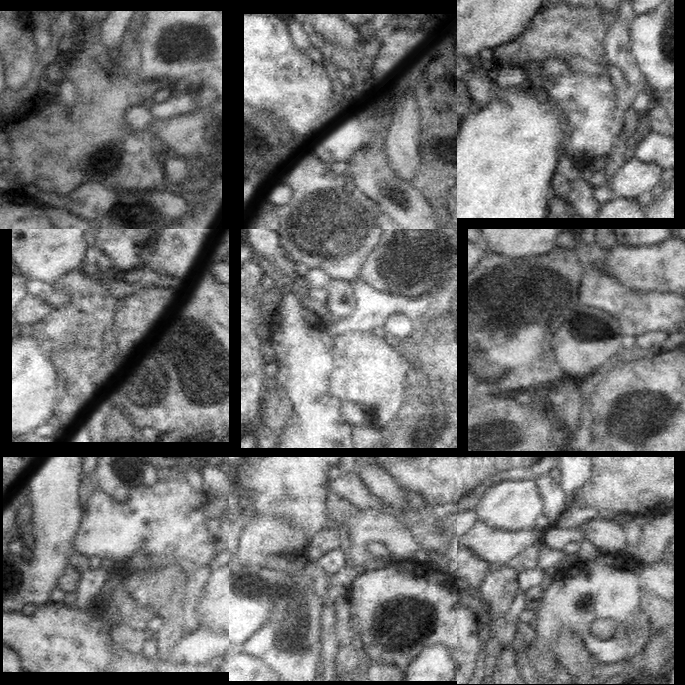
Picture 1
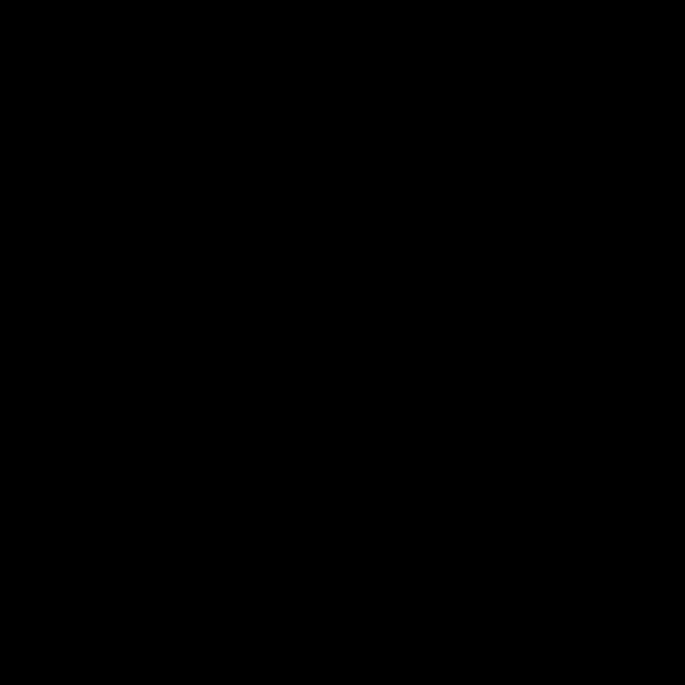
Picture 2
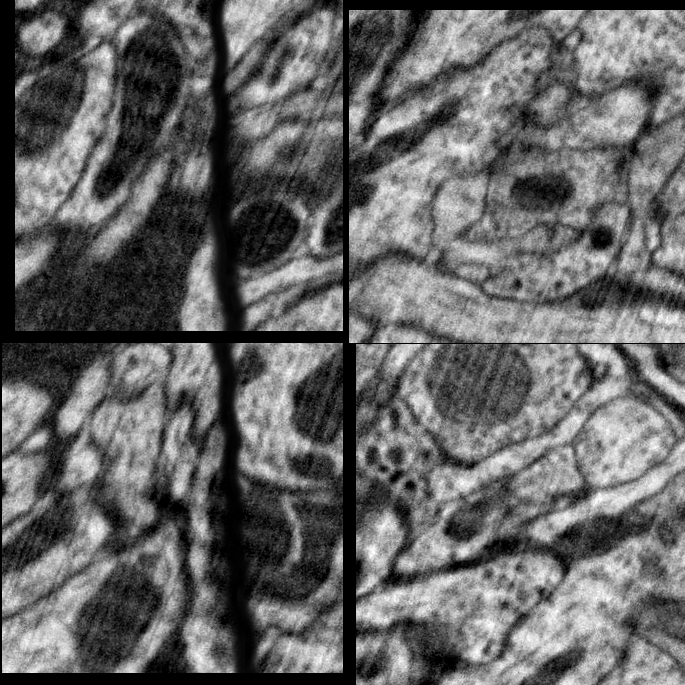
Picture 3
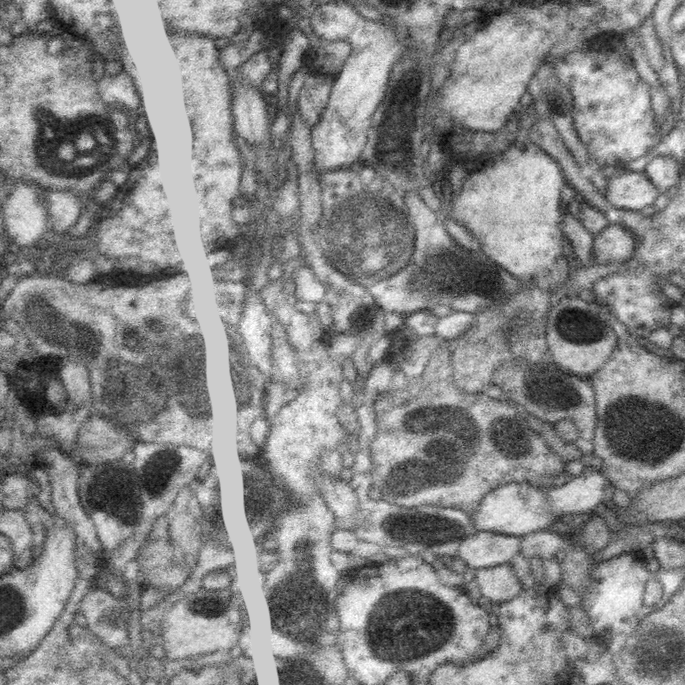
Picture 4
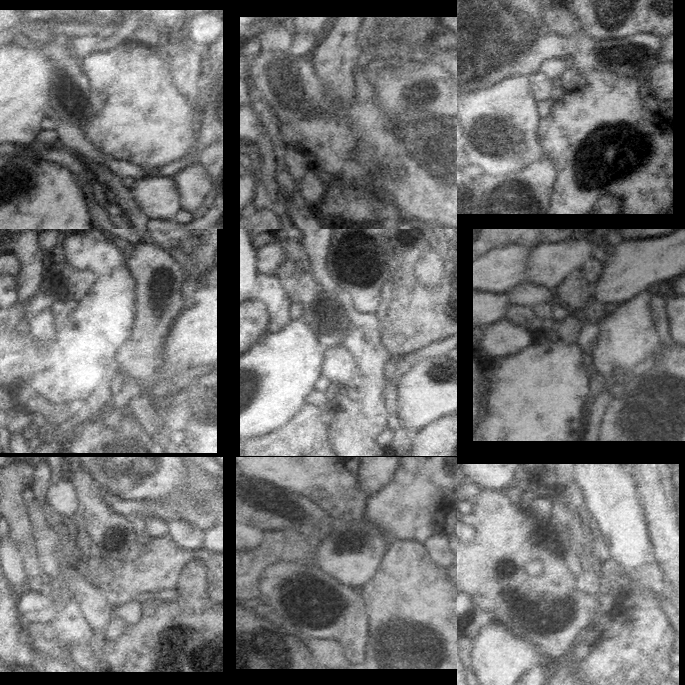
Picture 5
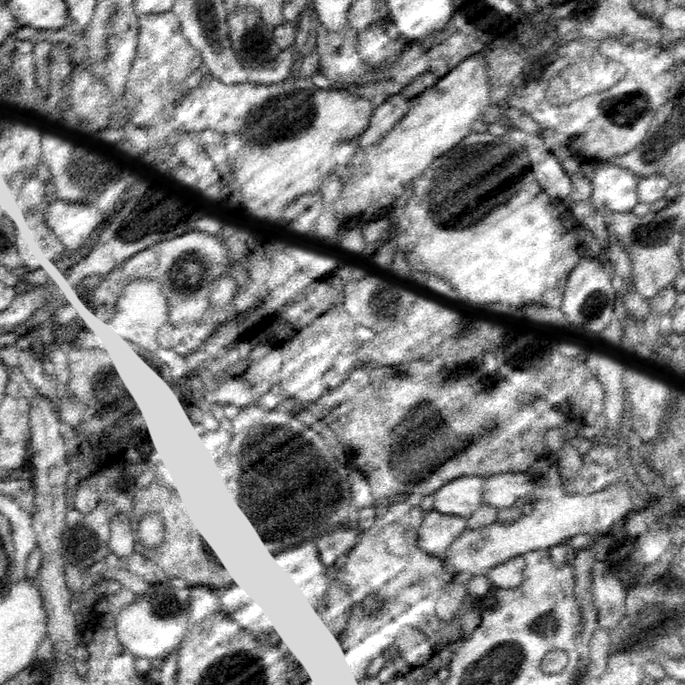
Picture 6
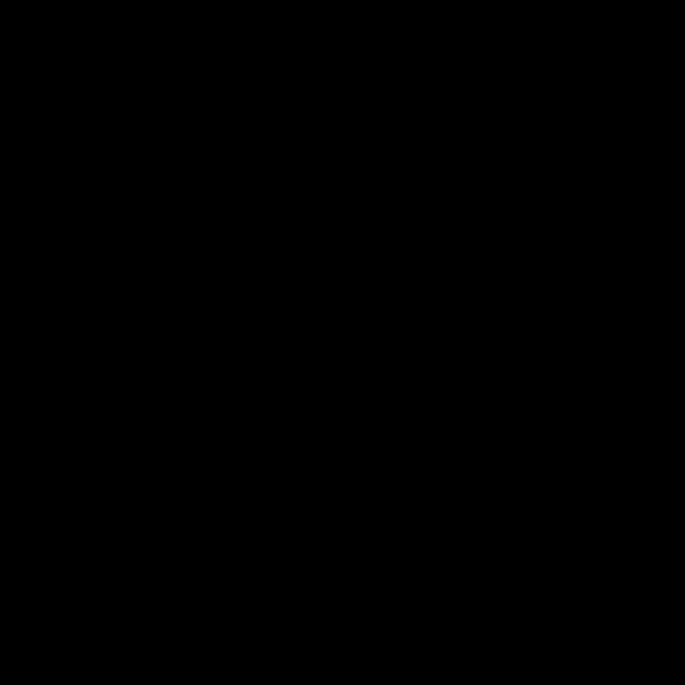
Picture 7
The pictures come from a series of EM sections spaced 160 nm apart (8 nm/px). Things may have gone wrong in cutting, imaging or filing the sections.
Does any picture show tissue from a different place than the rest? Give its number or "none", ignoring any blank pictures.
3

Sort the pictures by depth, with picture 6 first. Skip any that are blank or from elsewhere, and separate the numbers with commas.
6, 5, 4, 1

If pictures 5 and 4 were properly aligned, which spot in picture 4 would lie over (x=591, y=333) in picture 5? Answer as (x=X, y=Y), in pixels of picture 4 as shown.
(x=586, y=574)

